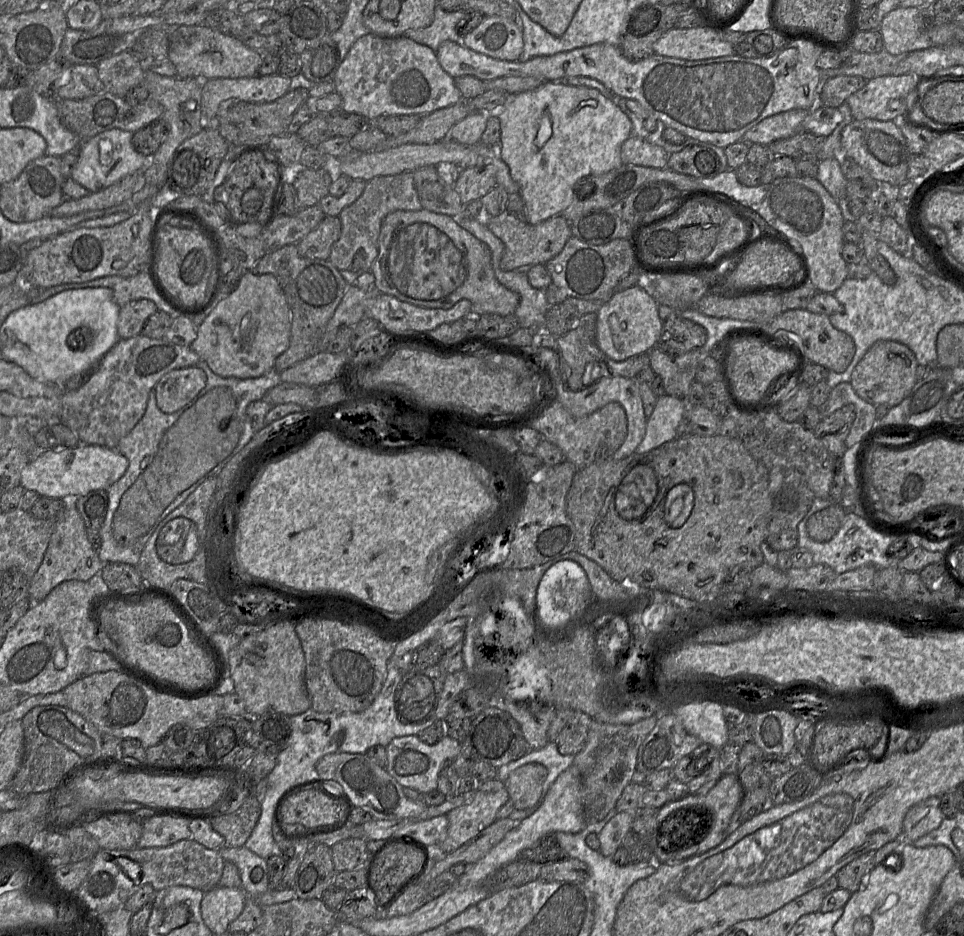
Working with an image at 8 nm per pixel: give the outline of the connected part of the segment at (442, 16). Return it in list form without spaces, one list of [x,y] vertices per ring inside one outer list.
[[[439,5],[435,6],[433,22],[426,28],[408,30],[403,37],[437,51],[444,41],[460,43],[461,35],[457,32],[457,24],[466,15],[466,11],[447,12]]]

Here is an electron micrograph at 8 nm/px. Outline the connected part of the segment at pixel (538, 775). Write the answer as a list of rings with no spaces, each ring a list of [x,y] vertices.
[[[536,762],[524,764],[509,773],[504,784],[515,809],[526,810],[539,802],[547,775],[547,768]]]

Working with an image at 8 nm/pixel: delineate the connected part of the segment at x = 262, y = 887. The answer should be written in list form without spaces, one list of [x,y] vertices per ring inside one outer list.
[[[245,846],[222,847],[218,851],[225,862],[231,862],[238,868],[242,889],[248,898],[257,899],[270,889],[267,859],[258,856]]]

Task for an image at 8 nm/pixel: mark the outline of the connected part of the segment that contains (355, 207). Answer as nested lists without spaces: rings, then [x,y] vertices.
[[[406,171],[389,176],[378,176],[367,181],[362,195],[340,212],[342,231],[332,246],[329,261],[340,271],[350,270],[350,265],[359,250],[365,252],[364,271],[369,271],[379,252],[379,235],[385,217],[397,210],[423,209],[415,184],[413,172]]]

